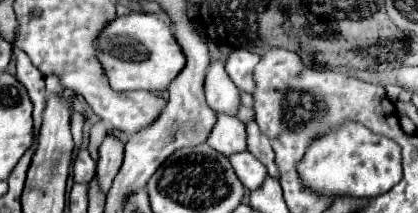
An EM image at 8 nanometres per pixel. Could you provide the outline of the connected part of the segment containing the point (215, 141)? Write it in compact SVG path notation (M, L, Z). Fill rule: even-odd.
M217 114L217 122L211 128L207 144L225 156L243 152L245 150L245 124L235 116Z

